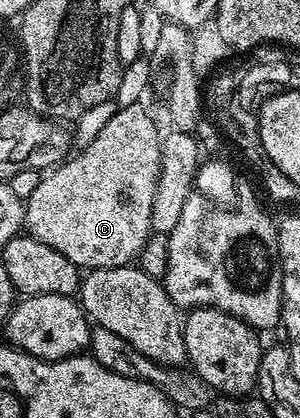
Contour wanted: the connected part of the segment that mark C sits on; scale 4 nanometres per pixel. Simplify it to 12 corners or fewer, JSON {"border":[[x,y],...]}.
{"border":[[142,103],[50,169],[26,231],[81,270],[153,234],[161,131]]}

